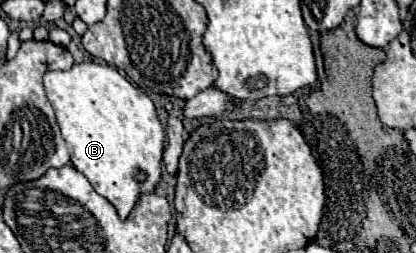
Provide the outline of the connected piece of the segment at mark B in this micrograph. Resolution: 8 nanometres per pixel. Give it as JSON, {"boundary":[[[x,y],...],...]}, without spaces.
{"boundary":[[[94,61],[74,63],[66,71],[46,71],[44,87],[56,111],[70,163],[126,219],[138,195],[154,191],[162,173],[164,127],[154,103],[114,67]]]}

